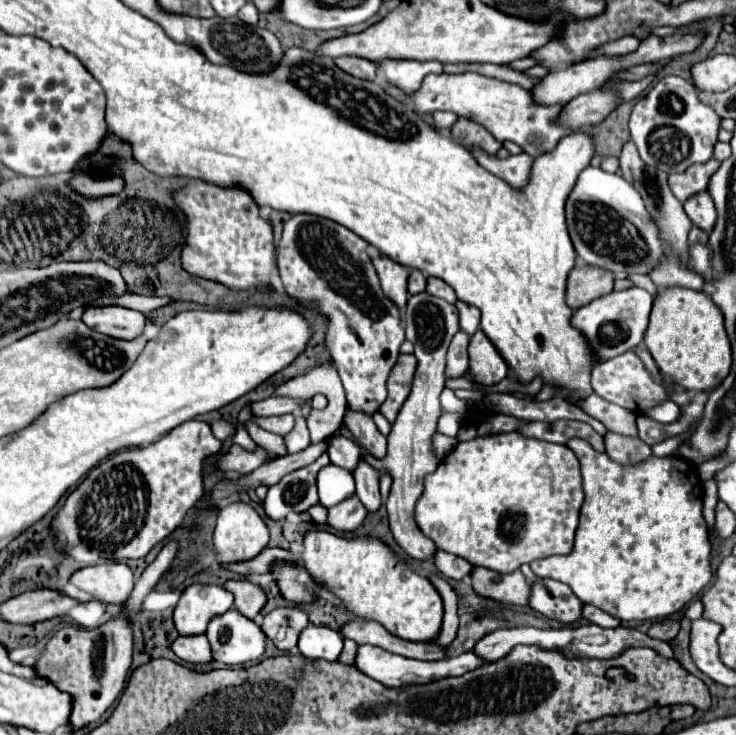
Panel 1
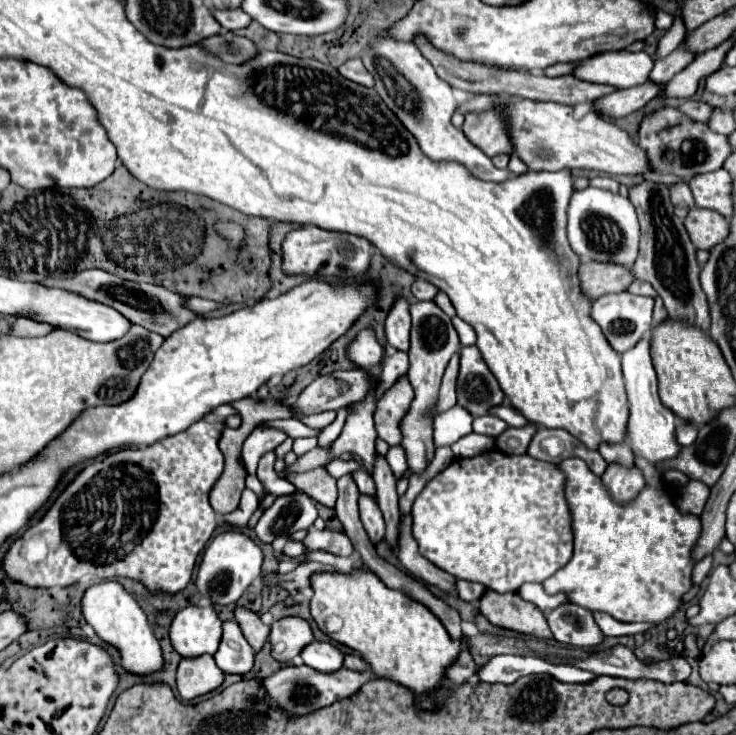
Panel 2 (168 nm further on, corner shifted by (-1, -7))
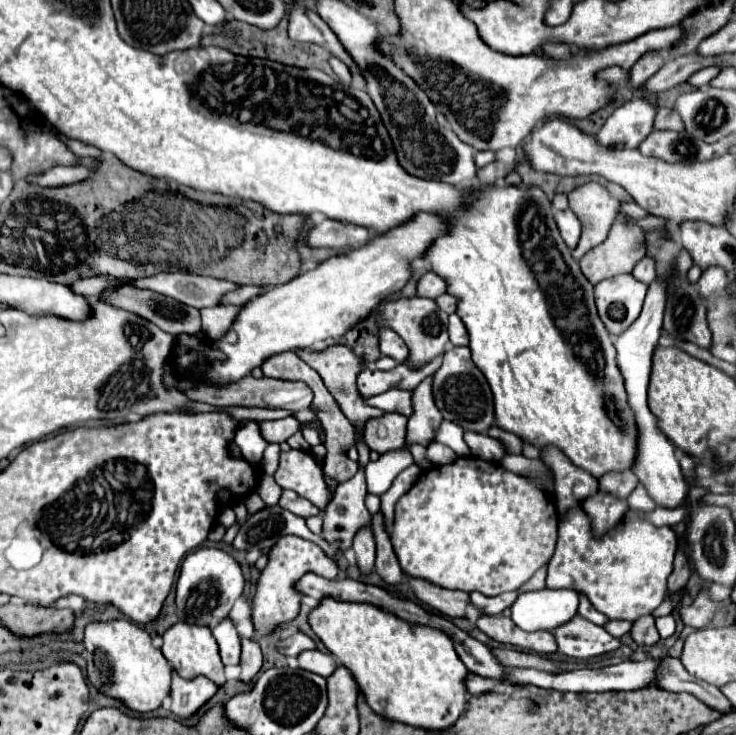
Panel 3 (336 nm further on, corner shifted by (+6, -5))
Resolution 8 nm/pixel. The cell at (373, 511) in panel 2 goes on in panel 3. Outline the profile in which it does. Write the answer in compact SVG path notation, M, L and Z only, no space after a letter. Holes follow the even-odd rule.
M362 526L362 528L358 530L358 534L354 536L352 550L356 552L358 568L360 568L362 572L372 572L372 568L374 568L376 544L374 544L374 534L372 534L370 526Z

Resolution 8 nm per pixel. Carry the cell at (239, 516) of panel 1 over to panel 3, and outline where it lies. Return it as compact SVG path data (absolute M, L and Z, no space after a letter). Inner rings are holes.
M198 548L190 552L180 568L176 584L176 614L178 620L190 624L214 624L228 616L236 598L244 592L244 574L238 560L222 548Z

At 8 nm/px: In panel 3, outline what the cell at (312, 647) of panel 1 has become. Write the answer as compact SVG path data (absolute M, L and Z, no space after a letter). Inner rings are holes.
M304 650L298 656L298 664L300 664L302 670L320 674L324 678L328 678L336 670L334 656L332 654L326 654L326 652L320 652L320 650Z

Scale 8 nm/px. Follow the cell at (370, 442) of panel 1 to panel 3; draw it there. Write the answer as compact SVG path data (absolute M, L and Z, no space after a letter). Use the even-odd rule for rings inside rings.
M382 512L372 516L372 532L376 538L376 572L384 578L388 586L396 586L402 582L404 576L390 542L390 534L384 528Z

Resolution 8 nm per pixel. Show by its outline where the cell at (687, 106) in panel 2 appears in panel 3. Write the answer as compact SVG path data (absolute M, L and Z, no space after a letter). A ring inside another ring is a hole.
M658 108L654 126L656 130L678 130L680 132L684 128L684 122L674 108Z

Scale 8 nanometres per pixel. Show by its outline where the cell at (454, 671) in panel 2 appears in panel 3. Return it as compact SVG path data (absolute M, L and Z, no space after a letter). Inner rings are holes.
M468 672L468 676L464 678L464 686L468 694L484 694L486 690L504 690L504 684L498 680L490 680L490 678L482 678L474 672Z

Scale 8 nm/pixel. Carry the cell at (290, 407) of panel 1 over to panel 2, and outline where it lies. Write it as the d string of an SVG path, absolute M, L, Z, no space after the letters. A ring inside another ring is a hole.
M337 370L311 382L291 408L295 410L297 418L309 416L313 412L339 410L357 400L363 400L365 392L369 390L367 384L369 382L361 370Z

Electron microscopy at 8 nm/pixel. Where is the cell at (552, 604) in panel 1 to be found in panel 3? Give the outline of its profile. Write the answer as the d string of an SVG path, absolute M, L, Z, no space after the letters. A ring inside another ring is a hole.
M580 614L558 626L552 634L558 642L558 650L570 658L592 658L620 646L618 638L610 636L602 626L588 622Z

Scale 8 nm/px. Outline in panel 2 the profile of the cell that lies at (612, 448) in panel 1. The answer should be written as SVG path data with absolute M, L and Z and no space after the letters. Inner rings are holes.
M609 464L601 482L607 486L607 492L611 492L611 498L617 504L627 504L641 492L641 488L645 488L643 474L637 466L623 468L619 464Z

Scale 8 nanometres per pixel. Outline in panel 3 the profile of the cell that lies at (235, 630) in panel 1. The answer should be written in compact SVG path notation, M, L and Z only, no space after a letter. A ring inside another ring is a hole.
M226 618L212 630L212 634L220 646L222 662L224 664L238 664L240 662L240 636L238 636L234 624Z

